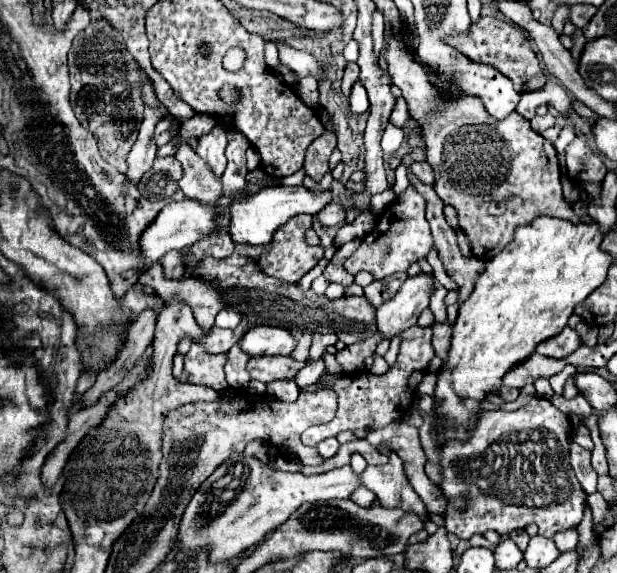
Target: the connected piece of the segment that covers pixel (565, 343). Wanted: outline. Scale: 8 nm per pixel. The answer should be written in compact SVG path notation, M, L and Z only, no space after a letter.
M564 328L558 336L552 336L536 346L536 352L550 358L566 358L580 346L580 338L572 328Z

